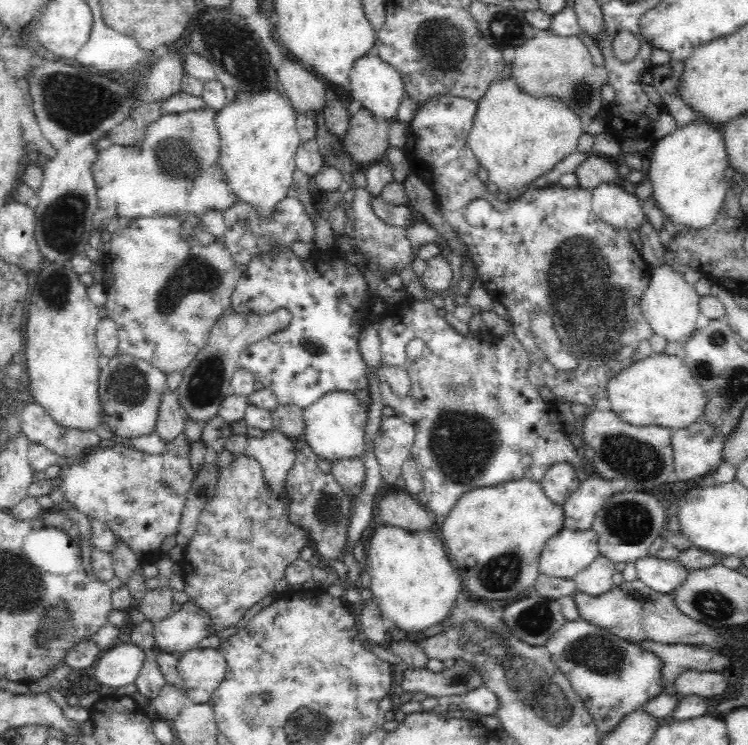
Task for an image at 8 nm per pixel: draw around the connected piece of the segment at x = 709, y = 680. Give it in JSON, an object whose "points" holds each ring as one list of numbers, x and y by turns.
{"points":[[686,670,676,678,674,687,681,696,696,695,707,699,718,699,718,696,722,696,728,690,728,679,720,672]]}

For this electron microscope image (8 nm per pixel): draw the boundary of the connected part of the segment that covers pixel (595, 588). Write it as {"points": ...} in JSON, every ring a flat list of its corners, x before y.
{"points":[[599,554,573,578,575,589,590,596,608,592,614,586,612,576,615,572,614,563,606,555]]}

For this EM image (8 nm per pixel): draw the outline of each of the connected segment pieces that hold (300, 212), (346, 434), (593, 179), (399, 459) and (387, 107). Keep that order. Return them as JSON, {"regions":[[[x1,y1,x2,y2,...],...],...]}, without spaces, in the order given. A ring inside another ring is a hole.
{"regions":[[[291,194,276,204,272,218,258,217,257,210,240,200,229,206,223,213,225,233,222,241,230,251,235,267,242,273,248,268,252,257,258,253,267,253,274,247,290,247,294,240,305,242,313,242,314,240,314,223,306,212,304,204]],[[326,392,314,404,303,409,303,438,317,458,334,462,346,458,362,458,366,446,365,426,368,420,366,402,358,401,352,392]],[[590,154,574,171,578,177,580,188,592,191,598,184,617,184,626,192,635,194,635,188,638,184,627,180,627,177,621,176,617,170,616,160,609,159,600,154]],[[396,415,383,416,378,428,379,434,374,438,375,456,378,459,381,477,386,484,395,485,396,479,401,475,404,460,411,457,411,451,415,442,415,430,411,424,406,424]],[[367,54,354,62,349,74,349,89,354,100,358,100,364,108,367,108,378,119,392,122,402,98,406,95,400,73,382,60,378,55]]]}

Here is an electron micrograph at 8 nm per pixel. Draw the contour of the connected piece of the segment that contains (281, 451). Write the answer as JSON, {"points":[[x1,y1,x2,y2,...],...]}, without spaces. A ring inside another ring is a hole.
{"points":[[273,428,262,438,250,438,244,434,232,434,224,444,224,450,235,457,252,456,260,463,268,487,274,493,283,494,289,468,295,461,296,448,290,437]]}

